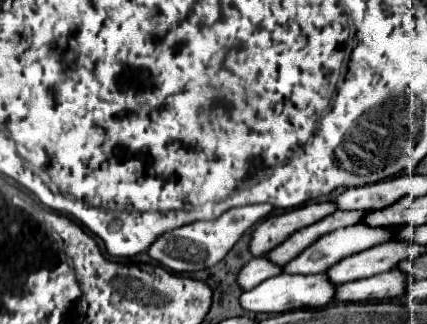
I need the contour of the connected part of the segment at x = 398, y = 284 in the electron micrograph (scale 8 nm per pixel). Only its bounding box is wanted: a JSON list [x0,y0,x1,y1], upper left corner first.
[335,272,409,302]

